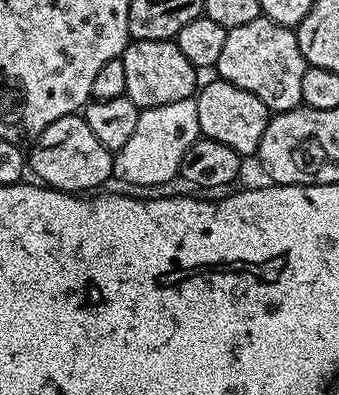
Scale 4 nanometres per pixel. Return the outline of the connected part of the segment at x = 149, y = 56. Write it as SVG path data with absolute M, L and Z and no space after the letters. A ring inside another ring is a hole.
M132 40L122 55L122 69L126 71L125 95L141 110L193 97L198 90L198 67L190 64L175 40Z

